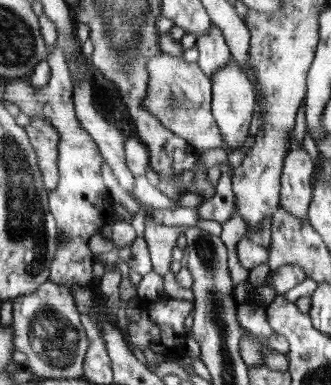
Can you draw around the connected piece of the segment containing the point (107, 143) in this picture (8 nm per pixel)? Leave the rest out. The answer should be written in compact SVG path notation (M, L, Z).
M79 80L72 84L74 109L83 130L89 133L97 146L97 151L112 168L119 184L134 196L137 178L127 168L124 154L125 136L94 108L90 80Z

